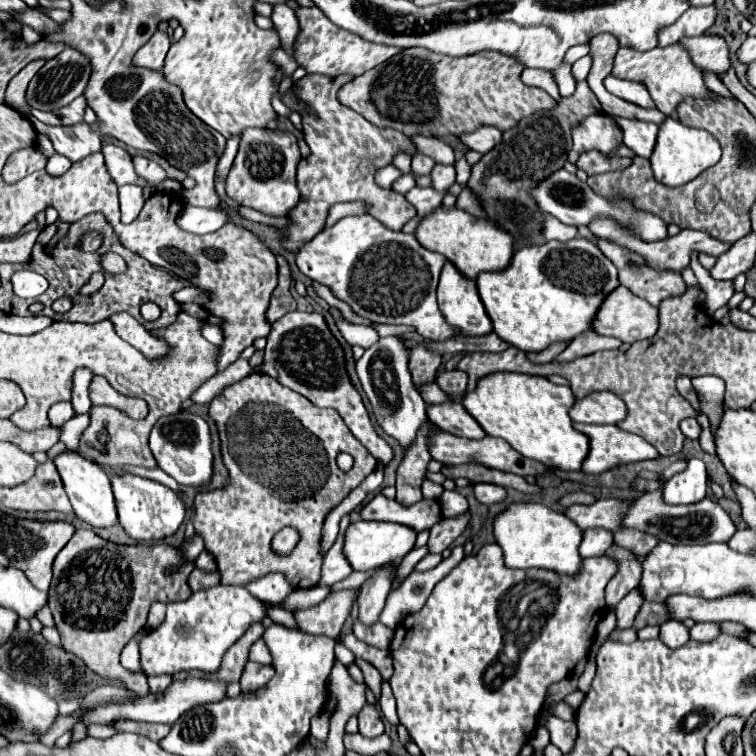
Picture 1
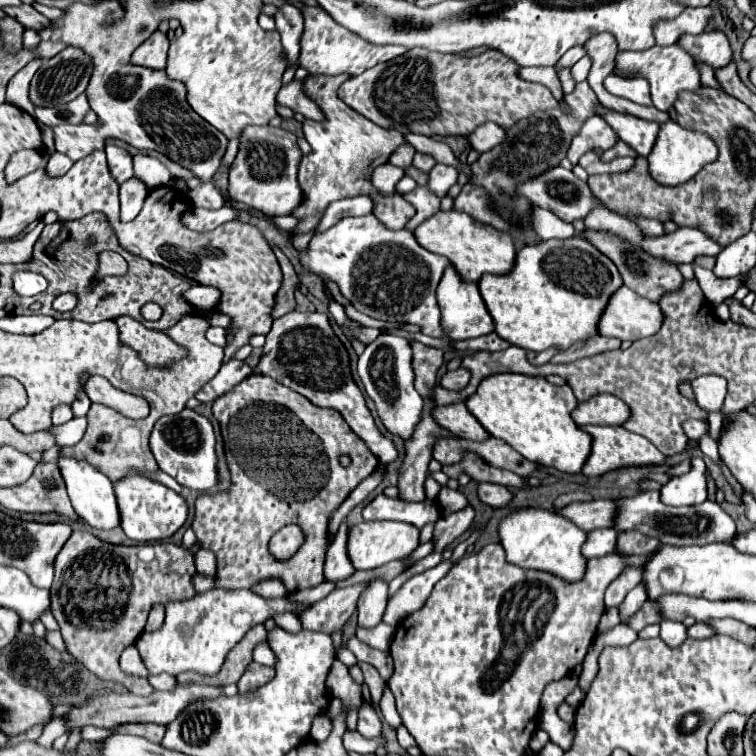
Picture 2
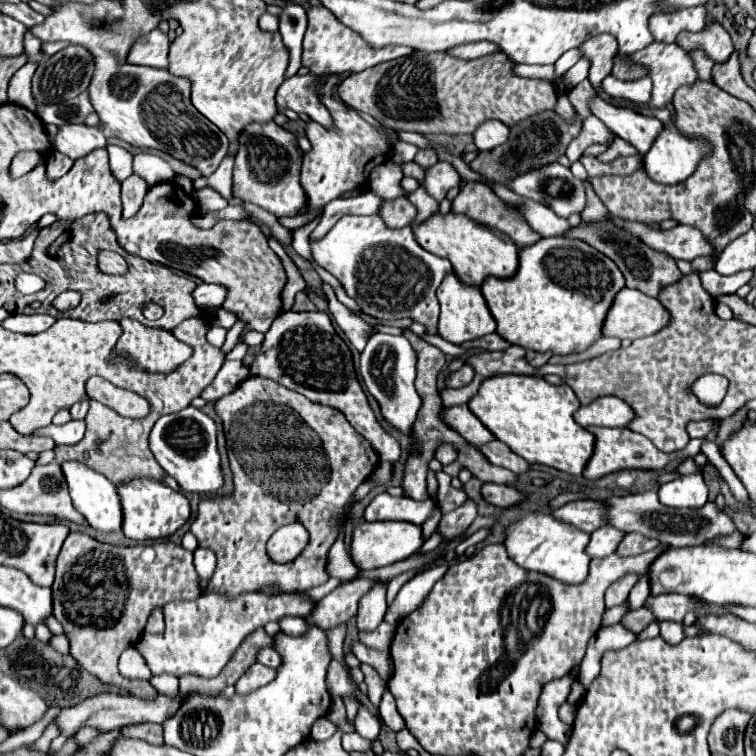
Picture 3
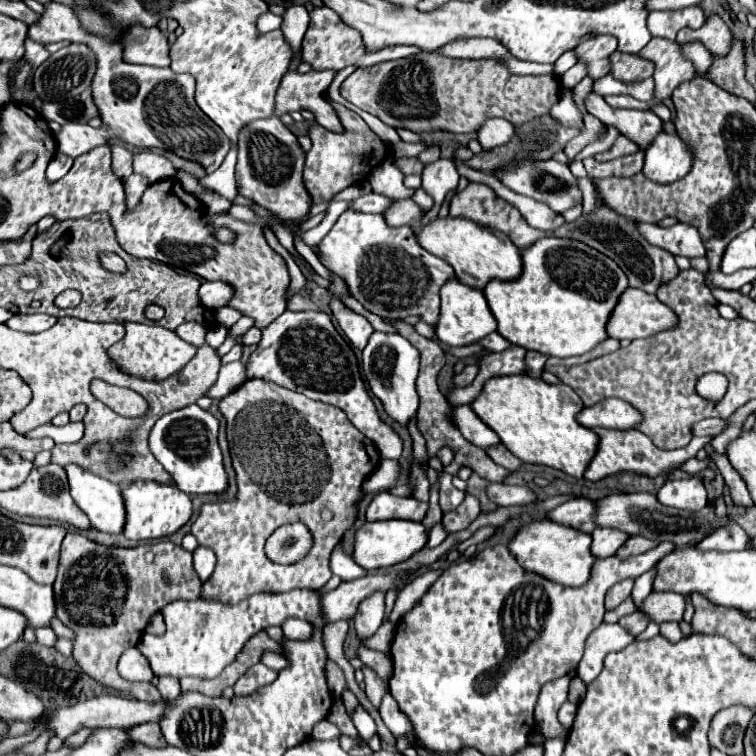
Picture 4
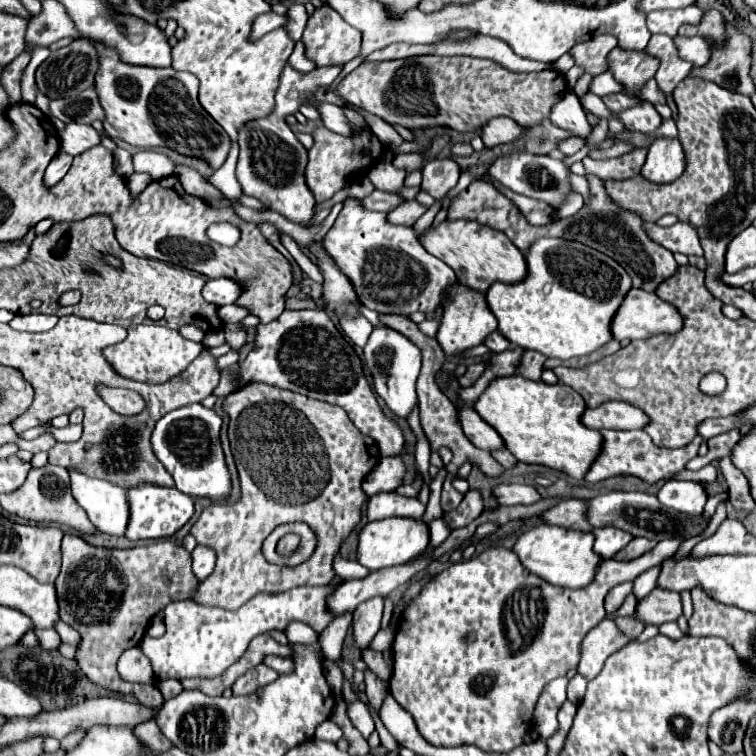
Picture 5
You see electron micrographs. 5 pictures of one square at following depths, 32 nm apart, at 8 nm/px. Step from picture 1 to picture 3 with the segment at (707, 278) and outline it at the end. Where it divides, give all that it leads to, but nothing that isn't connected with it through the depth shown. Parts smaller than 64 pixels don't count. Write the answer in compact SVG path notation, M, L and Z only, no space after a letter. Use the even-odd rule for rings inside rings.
M698 270L698 276L704 284L704 290L712 296L712 300L716 302L720 296L724 294L734 294L740 286L748 284L748 280L752 278L752 272L738 272L732 276L720 276L714 270Z

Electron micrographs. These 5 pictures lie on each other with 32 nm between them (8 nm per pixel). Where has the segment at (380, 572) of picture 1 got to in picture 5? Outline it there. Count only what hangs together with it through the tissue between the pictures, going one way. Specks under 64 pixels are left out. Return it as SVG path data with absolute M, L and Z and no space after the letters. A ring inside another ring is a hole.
M374 596L372 600L366 600L364 604L360 604L356 608L352 626L354 626L354 640L356 640L356 646L360 650L368 648L370 640L380 630L382 610L384 610L384 598L382 596Z

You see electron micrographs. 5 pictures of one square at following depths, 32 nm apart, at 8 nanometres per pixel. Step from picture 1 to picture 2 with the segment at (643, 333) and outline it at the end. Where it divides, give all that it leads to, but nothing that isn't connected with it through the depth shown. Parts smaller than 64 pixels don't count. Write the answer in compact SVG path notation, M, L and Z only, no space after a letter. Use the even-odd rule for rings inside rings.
M618 288L600 318L600 334L614 336L622 342L634 342L656 334L662 326L662 310L648 298L638 296L630 288Z

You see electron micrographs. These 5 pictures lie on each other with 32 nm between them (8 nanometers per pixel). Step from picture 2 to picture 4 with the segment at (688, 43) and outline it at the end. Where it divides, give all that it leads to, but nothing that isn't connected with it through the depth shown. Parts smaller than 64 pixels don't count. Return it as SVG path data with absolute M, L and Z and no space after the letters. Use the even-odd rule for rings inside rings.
M710 16L700 30L680 30L676 38L678 44L688 44L694 40L702 42L712 56L726 56L732 46L732 34L718 16Z

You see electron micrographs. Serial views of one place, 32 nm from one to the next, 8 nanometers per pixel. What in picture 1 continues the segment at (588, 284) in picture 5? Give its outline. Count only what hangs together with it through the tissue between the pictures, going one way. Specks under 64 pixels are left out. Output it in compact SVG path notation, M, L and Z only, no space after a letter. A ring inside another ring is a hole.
M574 238L570 242L546 242L542 246L520 248L514 252L510 266L500 272L482 272L476 278L480 300L492 320L494 332L508 344L524 352L542 352L552 342L574 340L584 330L590 330L590 322L600 308L608 292L618 286L616 266L600 252L596 244L584 238Z

